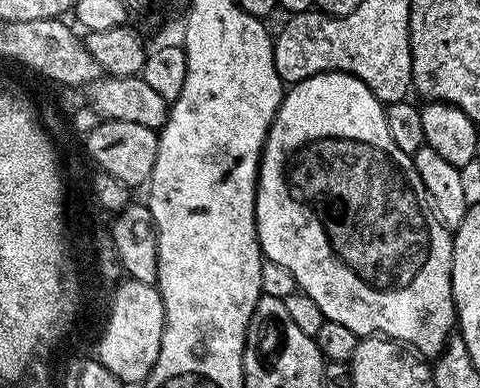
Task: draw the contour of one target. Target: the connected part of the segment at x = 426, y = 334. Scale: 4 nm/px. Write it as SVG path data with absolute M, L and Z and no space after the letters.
M326 71L323 75L307 77L303 81L292 84L284 92L279 109L273 118L271 129L265 138L265 147L261 151L261 164L257 170L257 240L265 259L275 261L275 265L283 265L291 277L295 277L298 288L304 291L315 305L325 314L326 319L339 321L339 325L347 325L351 333L359 337L380 335L394 340L406 348L412 349L418 356L440 356L445 344L455 327L455 308L453 306L453 236L450 228L437 220L437 215L429 205L429 197L425 194L425 186L413 164L413 156L403 153L395 141L391 141L391 133L387 133L387 117L385 107L354 75L344 75L341 71Z

